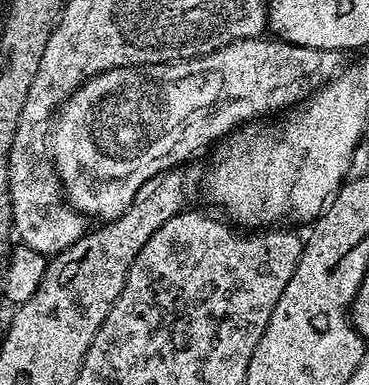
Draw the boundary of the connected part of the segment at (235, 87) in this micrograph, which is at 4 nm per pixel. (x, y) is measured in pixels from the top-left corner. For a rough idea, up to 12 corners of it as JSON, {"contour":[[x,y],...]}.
{"contour":[[264,36],[84,81],[51,125],[65,200],[147,179],[303,101],[340,49]]}

